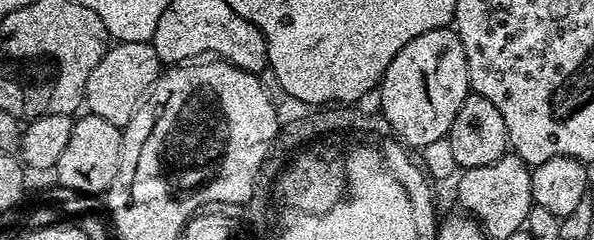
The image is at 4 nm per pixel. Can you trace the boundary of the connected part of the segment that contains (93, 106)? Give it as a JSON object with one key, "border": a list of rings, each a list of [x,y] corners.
{"border":[[[120,42],[111,45],[106,55],[92,68],[92,76],[88,76],[85,109],[91,114],[108,120],[108,124],[116,124],[124,128],[132,120],[132,116],[142,105],[143,98],[150,93],[160,77],[160,61],[157,50],[150,42]]]}

